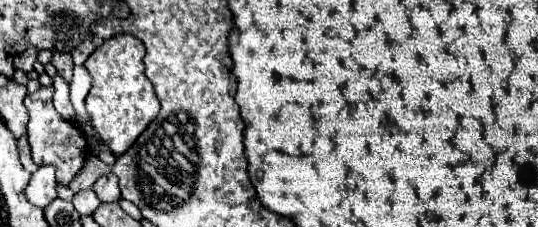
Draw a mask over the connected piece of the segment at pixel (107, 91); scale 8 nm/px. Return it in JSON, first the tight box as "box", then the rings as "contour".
{"box":[85,34,159,156],"contour":[[[117,34],[105,40],[99,48],[95,48],[85,62],[93,78],[93,86],[85,98],[85,108],[93,128],[97,130],[97,136],[115,156],[127,152],[137,136],[159,114],[159,100],[153,92],[149,78],[145,76],[143,56],[145,46],[141,40],[129,34]]]}

